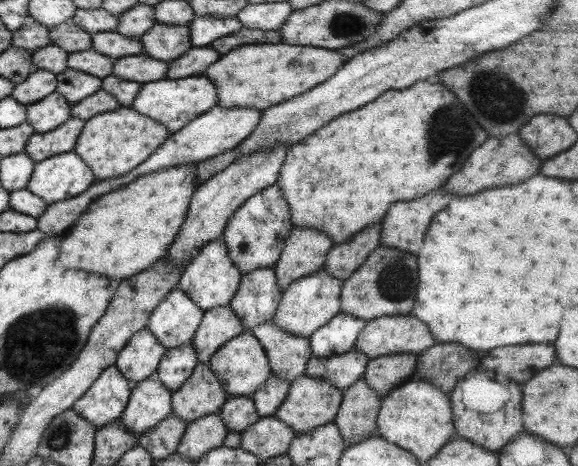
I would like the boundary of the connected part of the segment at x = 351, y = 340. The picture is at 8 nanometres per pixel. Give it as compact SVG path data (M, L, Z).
M340 311L307 338L311 355L326 358L350 351L363 327L363 320Z

